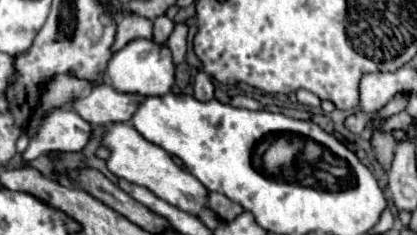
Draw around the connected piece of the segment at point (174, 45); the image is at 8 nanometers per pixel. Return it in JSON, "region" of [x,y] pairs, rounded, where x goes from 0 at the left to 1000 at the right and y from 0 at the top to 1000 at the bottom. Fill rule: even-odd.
{"region":[[[427,98],[412,132],[412,149],[393,174],[393,191],[412,217],[422,277],[436,268],[446,243],[446,149],[451,149],[451,115],[441,98]]]}

